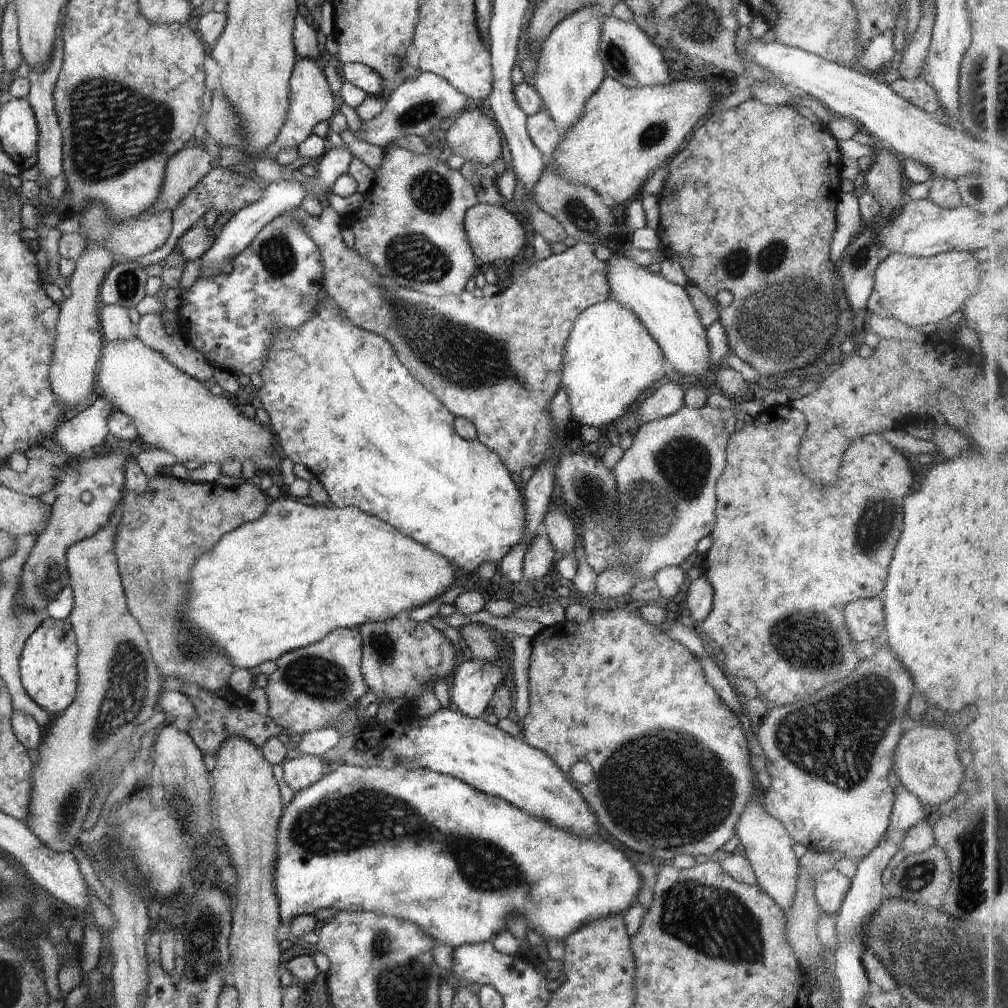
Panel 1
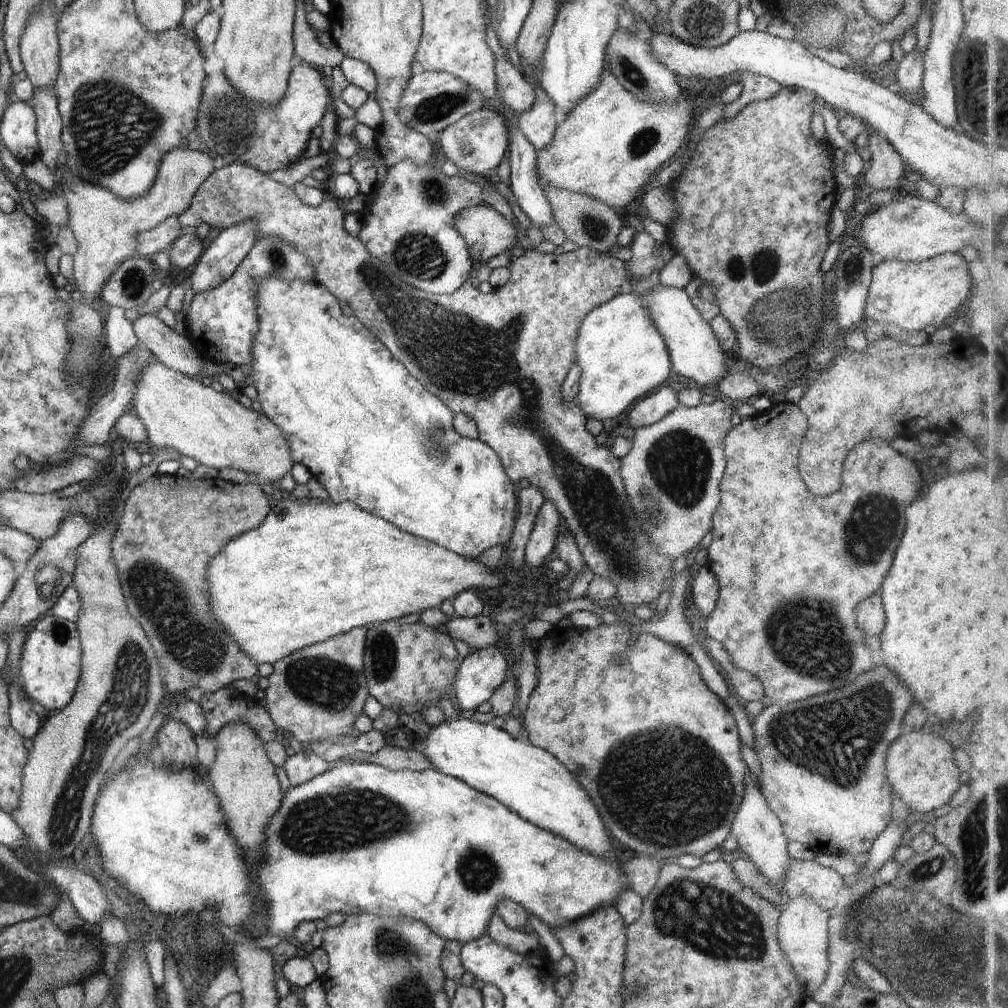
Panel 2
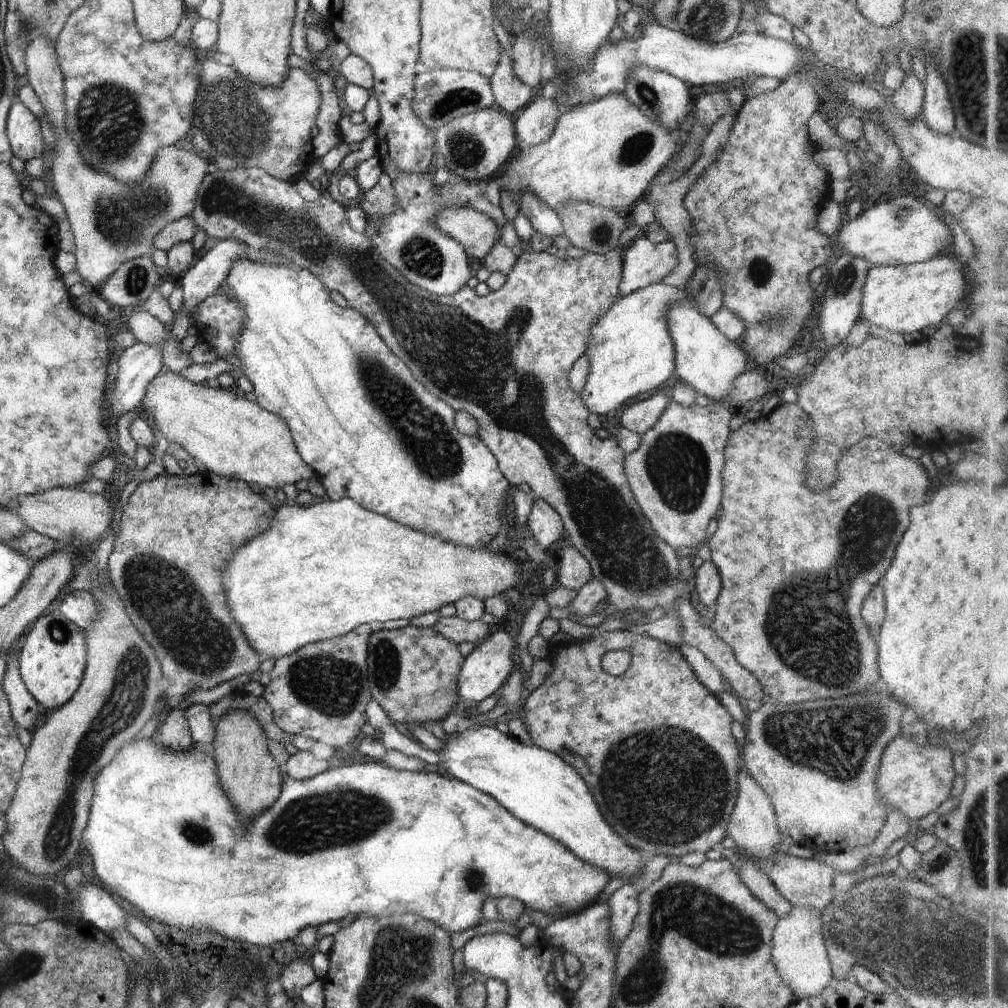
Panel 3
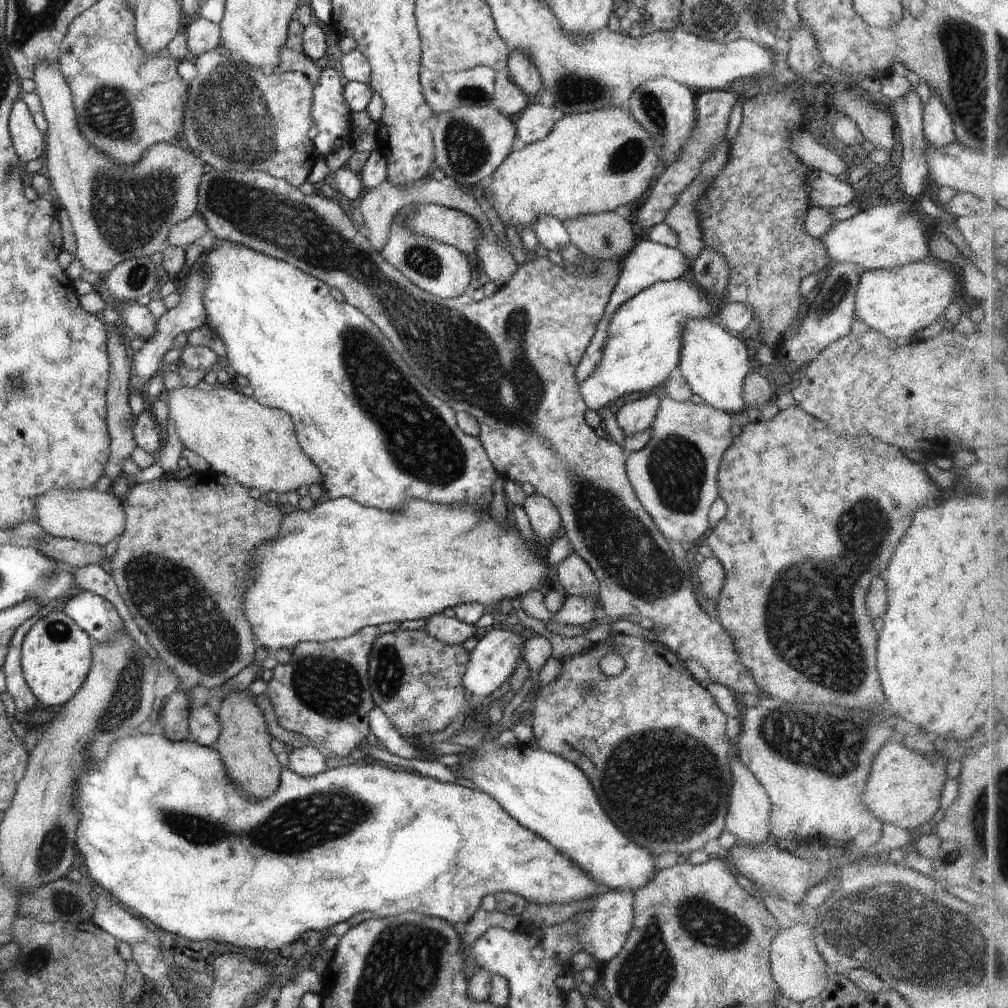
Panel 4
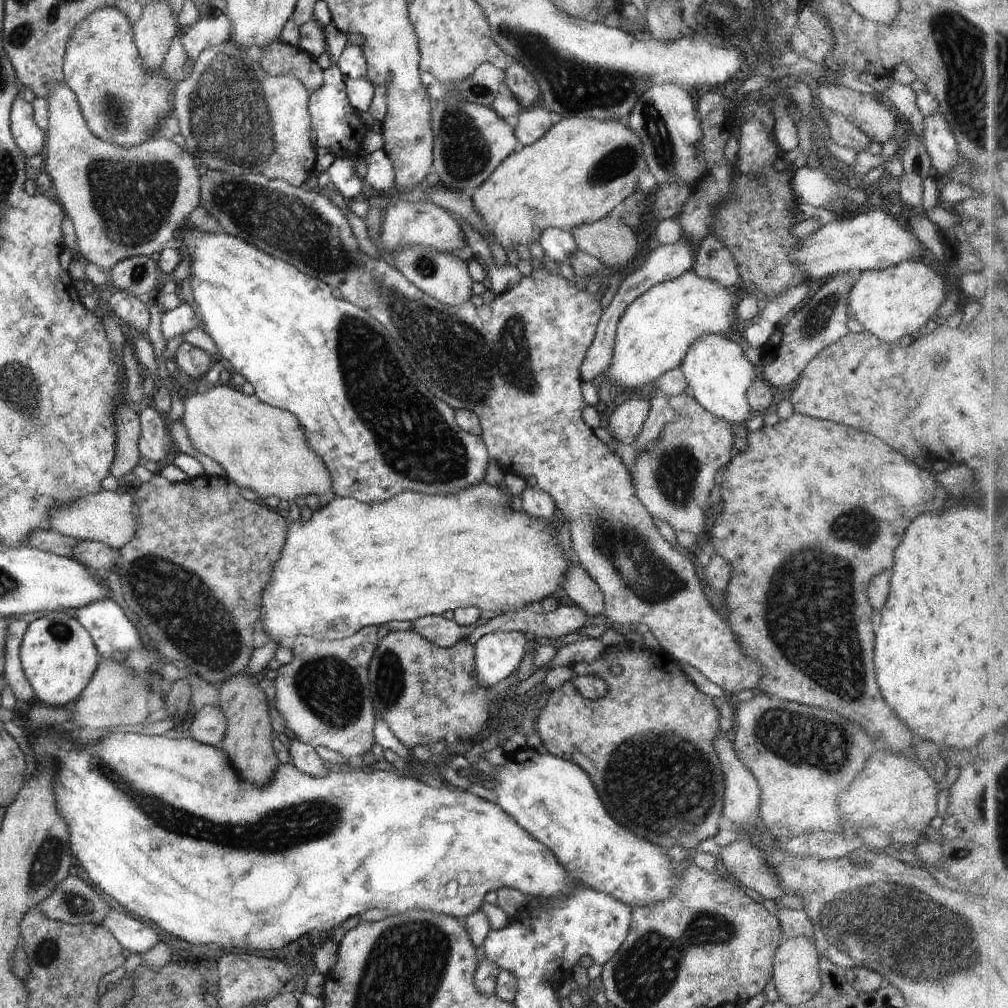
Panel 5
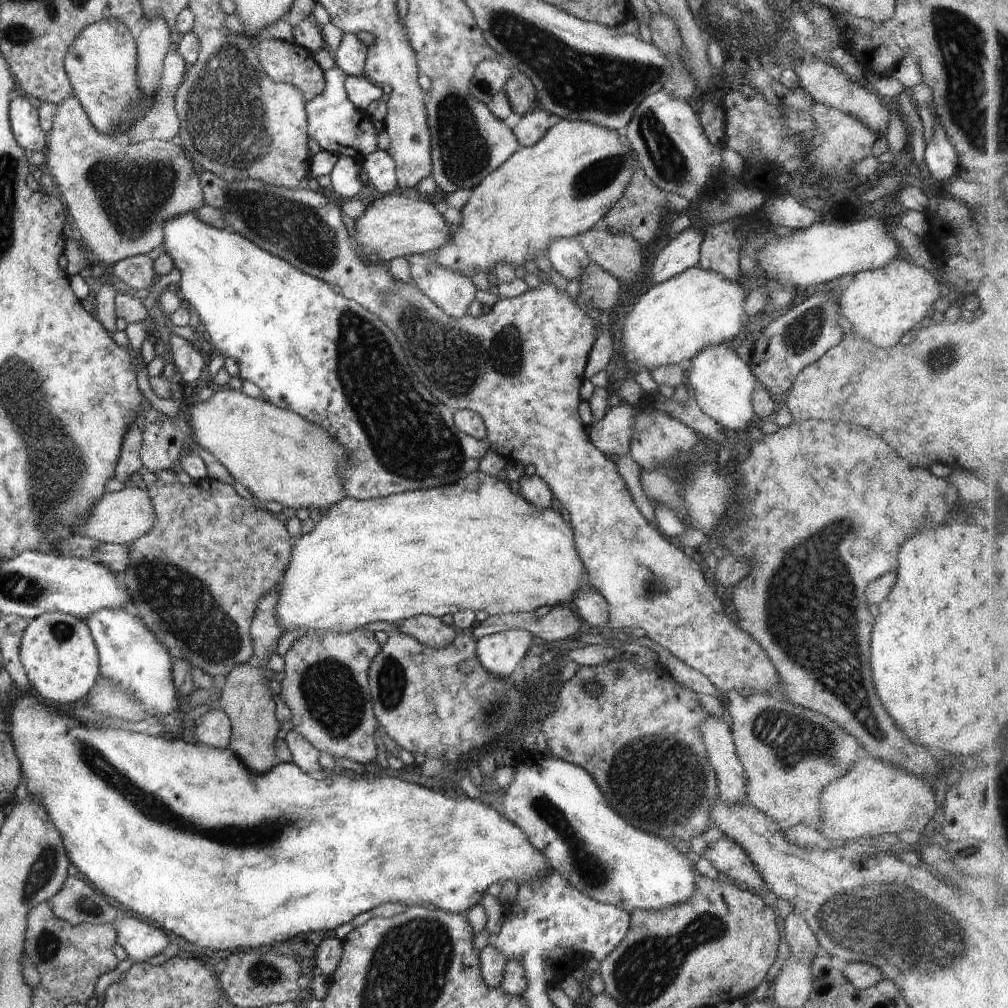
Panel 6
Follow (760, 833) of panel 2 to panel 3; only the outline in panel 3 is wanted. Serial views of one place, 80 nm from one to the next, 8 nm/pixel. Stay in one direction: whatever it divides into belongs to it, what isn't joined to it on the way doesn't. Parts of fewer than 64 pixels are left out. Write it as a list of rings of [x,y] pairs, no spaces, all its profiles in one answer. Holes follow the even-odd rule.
[[[741,769],[737,776],[737,797],[729,818],[727,834],[734,842],[757,859],[766,859],[775,855],[776,844],[779,843],[780,833],[777,827],[777,818],[772,801],[760,788],[760,785],[749,775],[745,769]]]

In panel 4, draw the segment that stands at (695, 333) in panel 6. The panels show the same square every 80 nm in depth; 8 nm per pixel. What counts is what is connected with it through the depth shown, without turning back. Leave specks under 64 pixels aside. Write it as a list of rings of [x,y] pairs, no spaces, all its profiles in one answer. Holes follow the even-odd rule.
[[[689,275],[671,281],[657,282],[622,304],[612,317],[607,347],[596,372],[579,386],[587,408],[601,413],[604,405],[620,396],[632,392],[648,392],[663,384],[680,362],[685,323],[692,319],[712,321],[717,316],[720,306],[721,303],[713,303],[709,296],[692,282]]]

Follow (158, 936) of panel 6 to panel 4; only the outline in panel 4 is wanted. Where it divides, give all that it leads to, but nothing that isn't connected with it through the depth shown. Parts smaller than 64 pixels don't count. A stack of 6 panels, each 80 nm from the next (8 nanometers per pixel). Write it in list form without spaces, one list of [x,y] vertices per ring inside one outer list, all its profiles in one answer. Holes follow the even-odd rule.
[[[94,894],[95,911],[90,923],[109,932],[117,940],[122,940],[130,946],[146,942],[150,930],[140,919],[134,918],[124,908],[112,904],[104,894]]]

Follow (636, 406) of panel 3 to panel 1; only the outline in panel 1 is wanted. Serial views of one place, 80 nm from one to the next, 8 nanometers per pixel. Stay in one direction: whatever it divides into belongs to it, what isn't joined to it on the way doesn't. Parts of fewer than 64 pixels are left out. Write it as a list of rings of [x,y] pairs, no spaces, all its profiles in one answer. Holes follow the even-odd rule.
[[[672,382],[656,388],[653,395],[644,399],[635,415],[640,425],[666,418],[683,407],[685,388],[680,383]]]

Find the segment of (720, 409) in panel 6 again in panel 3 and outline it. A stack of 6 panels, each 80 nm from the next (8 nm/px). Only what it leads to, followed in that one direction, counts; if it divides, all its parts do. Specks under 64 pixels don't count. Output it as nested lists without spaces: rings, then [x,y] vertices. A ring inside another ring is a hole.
[[[690,303],[671,305],[667,310],[667,325],[675,346],[676,376],[710,402],[727,405],[735,380],[751,367],[741,344],[722,334],[710,318]]]

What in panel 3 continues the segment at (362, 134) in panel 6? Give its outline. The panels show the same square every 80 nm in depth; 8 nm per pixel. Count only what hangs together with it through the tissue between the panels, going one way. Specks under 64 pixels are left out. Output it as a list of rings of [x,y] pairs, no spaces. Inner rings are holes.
[[[317,72],[314,80],[320,89],[321,103],[316,117],[318,135],[311,139],[315,157],[323,157],[343,142],[338,121],[343,116],[338,105],[335,78],[324,72]]]

